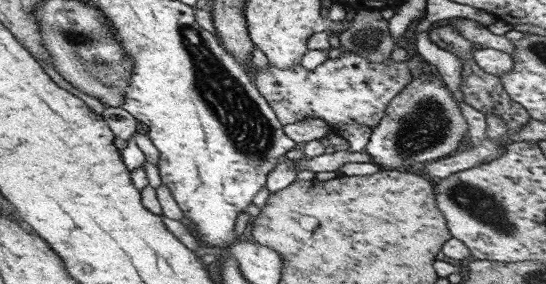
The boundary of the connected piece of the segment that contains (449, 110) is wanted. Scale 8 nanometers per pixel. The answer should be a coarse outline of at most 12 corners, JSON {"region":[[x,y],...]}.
{"region":[[426,71],[390,100],[363,151],[406,170],[454,153],[468,124]]}

